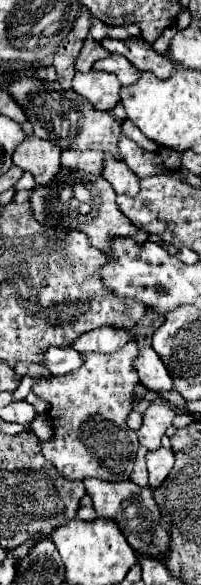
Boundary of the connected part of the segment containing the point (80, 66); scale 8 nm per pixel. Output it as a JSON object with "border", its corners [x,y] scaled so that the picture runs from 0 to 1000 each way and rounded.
{"border":[[[433,62],[433,65],[423,65],[423,79],[413,79],[413,85],[403,85],[393,99],[383,99],[383,120],[433,123],[433,120],[453,120],[463,106],[473,106],[483,99],[522,99],[522,96],[542,96],[542,92],[552,92],[552,89],[532,89],[483,68],[463,68],[453,62]]]}

